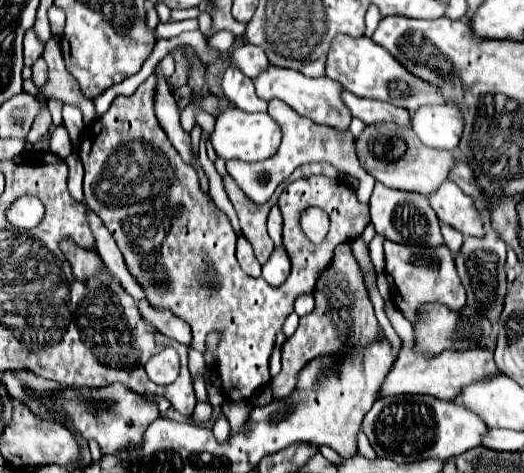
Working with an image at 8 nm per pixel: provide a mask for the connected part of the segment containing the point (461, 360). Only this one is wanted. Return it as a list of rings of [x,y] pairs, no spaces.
[[[392,300],[384,302],[384,310],[396,334],[402,338],[404,348],[400,350],[398,360],[388,372],[382,388],[378,390],[378,396],[384,398],[384,396],[398,396],[398,394],[430,394],[440,400],[452,400],[452,396],[456,396],[456,392],[460,392],[464,384],[472,384],[476,380],[500,374],[500,370],[492,360],[492,352],[488,348],[474,348],[472,352],[442,352],[432,360],[428,360],[426,356],[416,356],[416,352],[412,352],[412,324],[406,320],[406,316]]]

